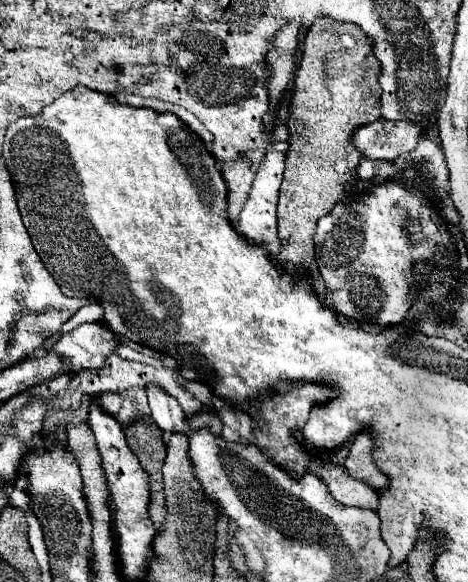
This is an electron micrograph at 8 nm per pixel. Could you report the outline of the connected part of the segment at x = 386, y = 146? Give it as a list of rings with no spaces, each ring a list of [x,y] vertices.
[[[377,120],[359,128],[353,134],[355,148],[363,152],[363,156],[373,160],[389,160],[415,150],[417,142],[425,134],[423,126],[413,122],[391,122],[391,120]]]

